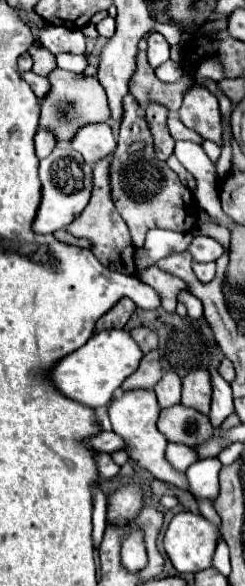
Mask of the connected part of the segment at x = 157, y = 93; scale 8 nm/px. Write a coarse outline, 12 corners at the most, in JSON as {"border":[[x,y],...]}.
{"border":[[146,53],[136,57],[130,93],[150,103],[178,111],[190,77],[164,83],[154,75]]}

